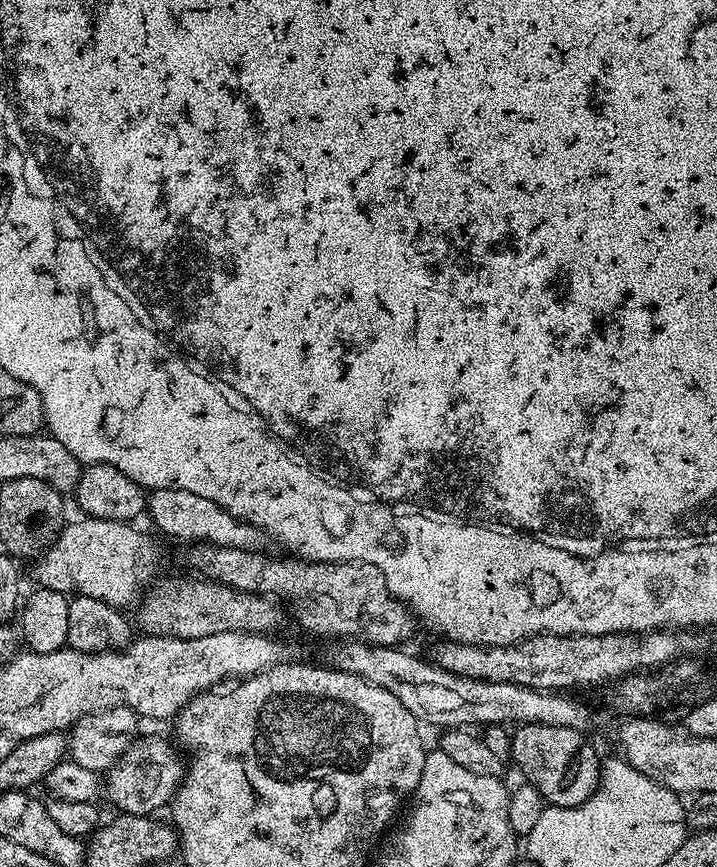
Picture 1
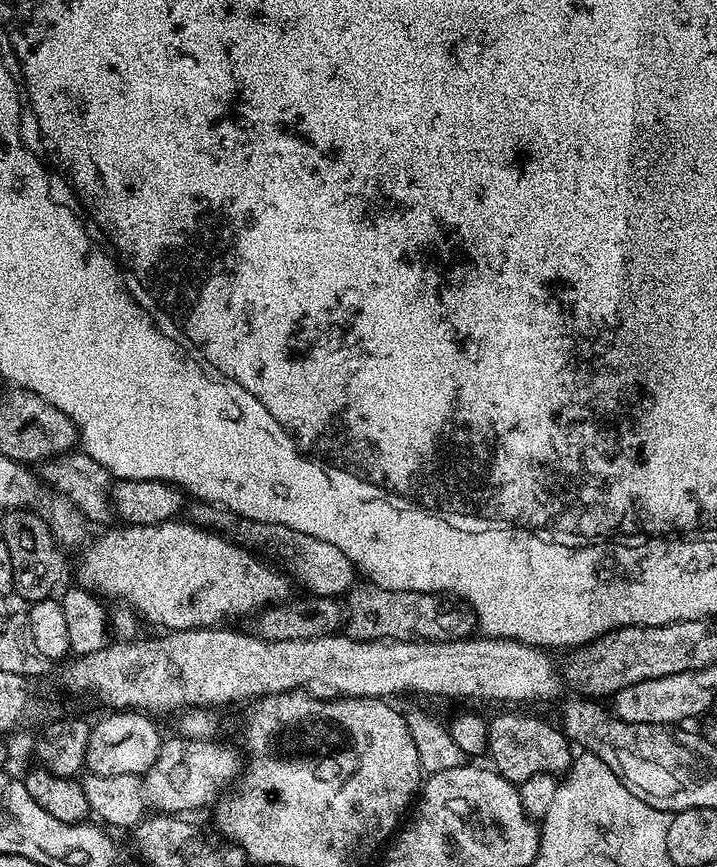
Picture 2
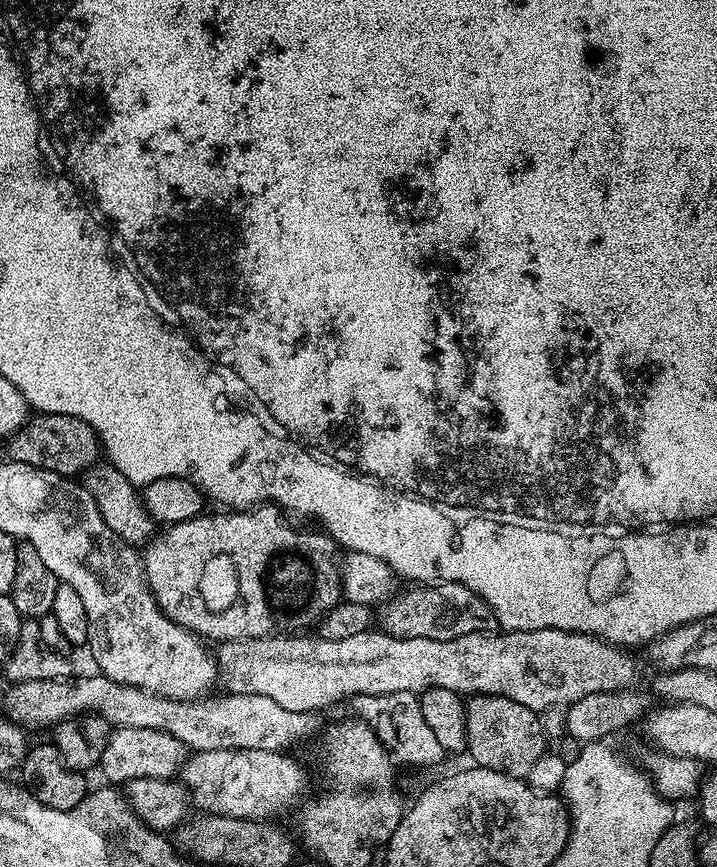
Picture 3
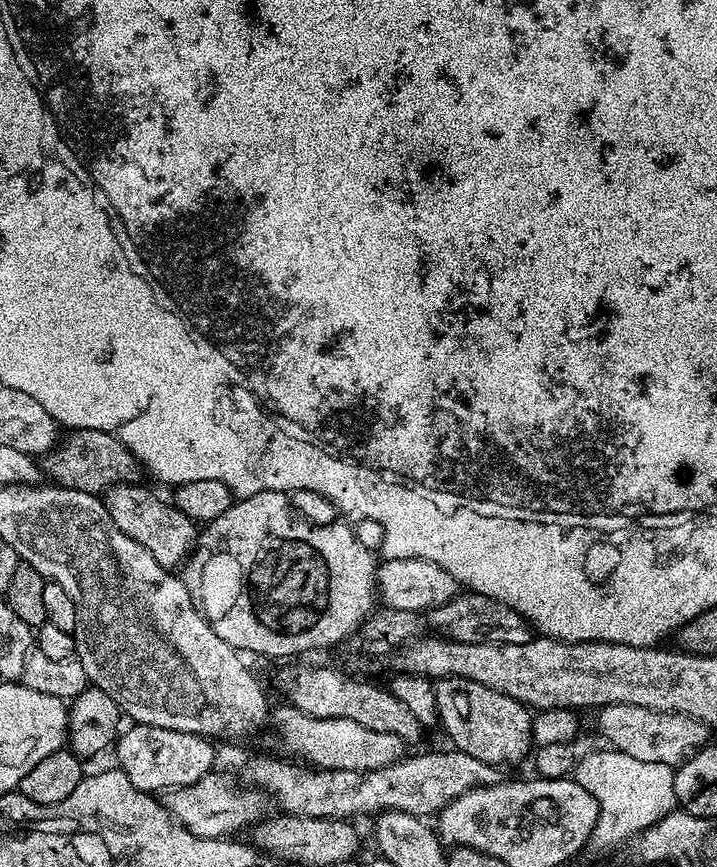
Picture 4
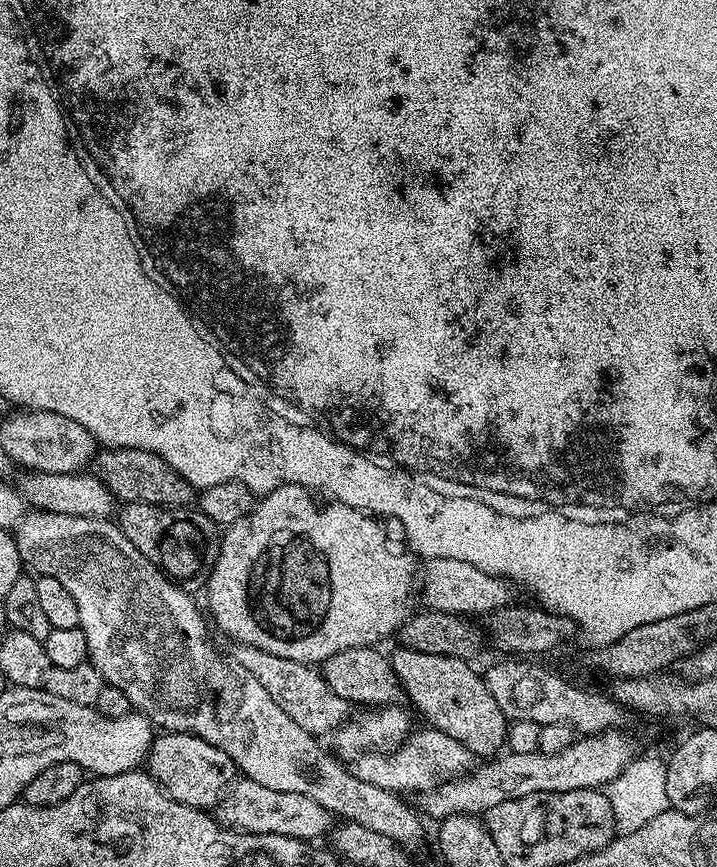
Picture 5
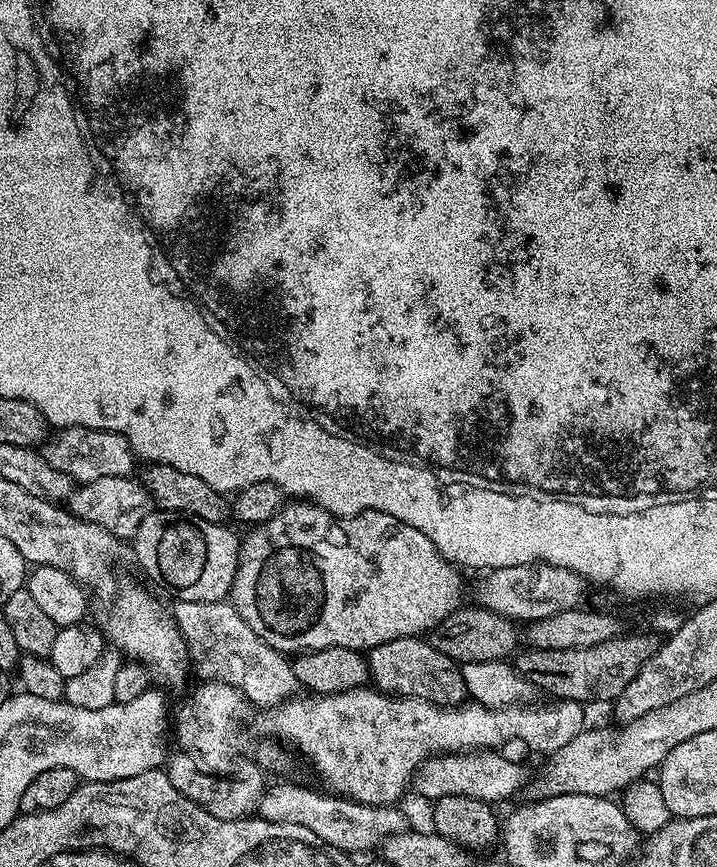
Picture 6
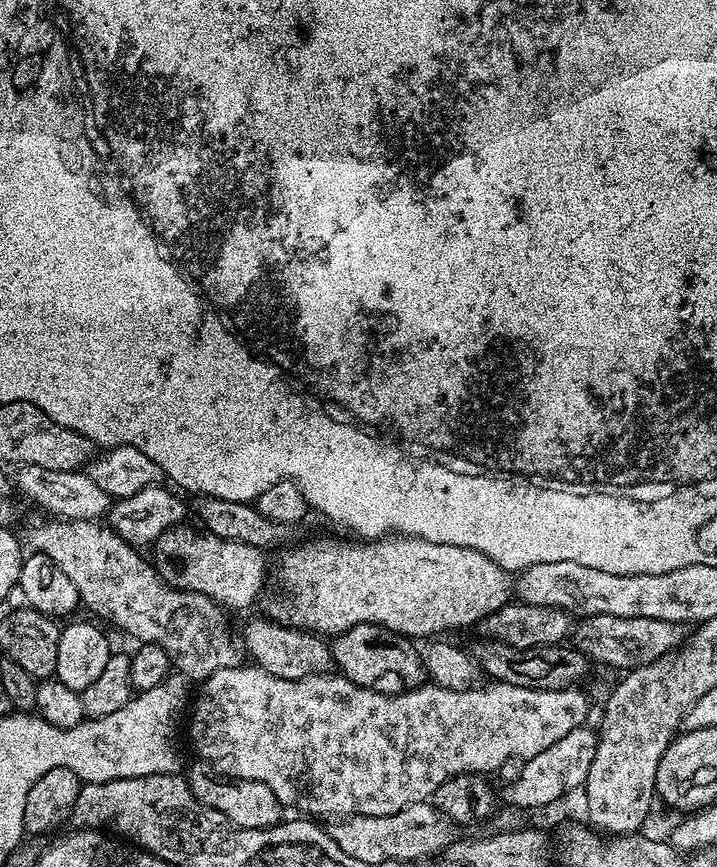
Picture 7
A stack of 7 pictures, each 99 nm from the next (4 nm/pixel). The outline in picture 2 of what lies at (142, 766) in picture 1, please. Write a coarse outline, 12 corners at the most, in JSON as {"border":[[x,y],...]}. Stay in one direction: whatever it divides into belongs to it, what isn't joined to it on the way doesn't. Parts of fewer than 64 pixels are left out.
{"border":[[167,737],[142,776],[147,807],[192,814],[242,772],[241,751]]}

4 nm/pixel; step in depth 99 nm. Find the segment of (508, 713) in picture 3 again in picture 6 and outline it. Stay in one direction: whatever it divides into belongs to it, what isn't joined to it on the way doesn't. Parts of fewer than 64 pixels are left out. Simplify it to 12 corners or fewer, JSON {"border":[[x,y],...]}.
{"border":[[419,636],[371,649],[381,693],[465,703],[461,669]]}

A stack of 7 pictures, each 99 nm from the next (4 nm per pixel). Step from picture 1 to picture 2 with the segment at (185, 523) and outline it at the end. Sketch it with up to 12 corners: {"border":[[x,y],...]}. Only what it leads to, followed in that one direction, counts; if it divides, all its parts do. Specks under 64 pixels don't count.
{"border":[[193,503],[191,523],[243,548],[273,548],[314,596],[340,598],[358,569],[290,526]]}

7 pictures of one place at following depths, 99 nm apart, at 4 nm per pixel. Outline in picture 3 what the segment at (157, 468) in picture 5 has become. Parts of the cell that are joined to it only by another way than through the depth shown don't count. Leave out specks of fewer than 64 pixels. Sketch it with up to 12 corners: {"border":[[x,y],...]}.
{"border":[[45,412],[7,437],[7,459],[79,477],[101,459],[82,418]]}

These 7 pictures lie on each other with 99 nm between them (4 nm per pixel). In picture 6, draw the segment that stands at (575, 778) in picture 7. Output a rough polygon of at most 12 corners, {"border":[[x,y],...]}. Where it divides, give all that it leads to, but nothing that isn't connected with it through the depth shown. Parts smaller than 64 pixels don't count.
{"border":[[496,750],[437,754],[410,784],[428,802],[508,800],[525,765]]}

